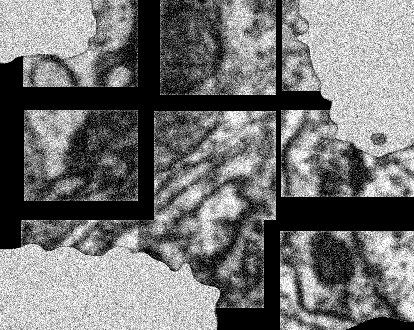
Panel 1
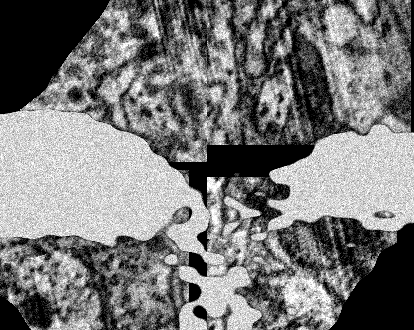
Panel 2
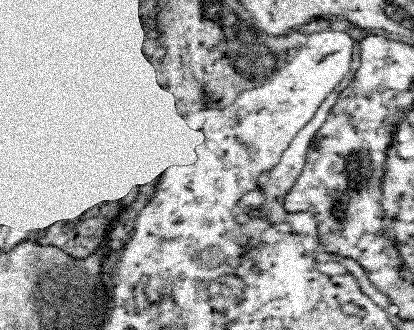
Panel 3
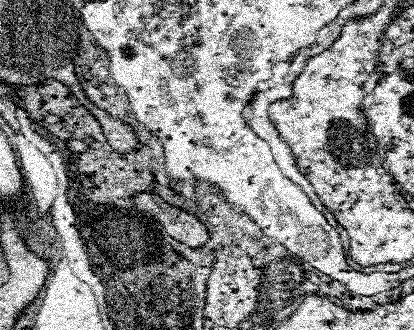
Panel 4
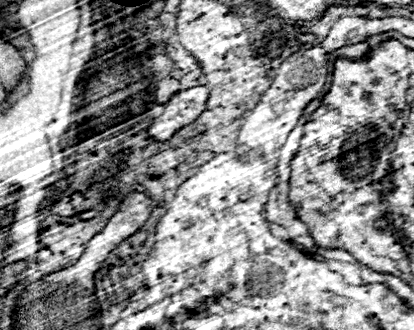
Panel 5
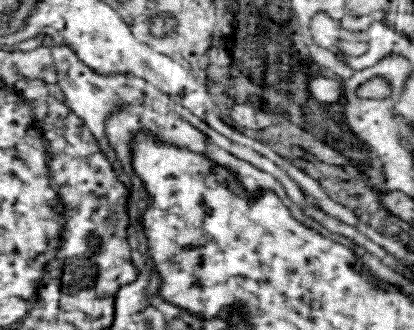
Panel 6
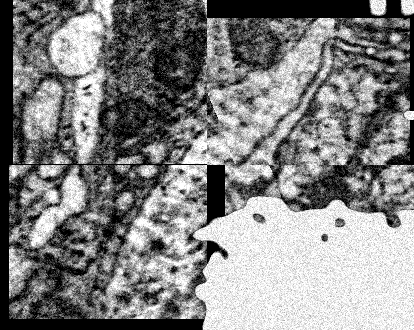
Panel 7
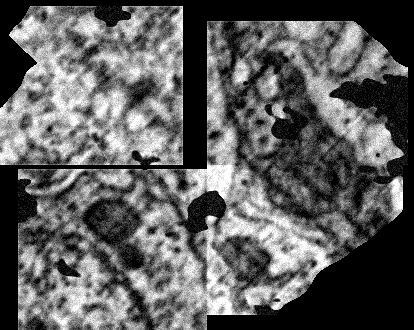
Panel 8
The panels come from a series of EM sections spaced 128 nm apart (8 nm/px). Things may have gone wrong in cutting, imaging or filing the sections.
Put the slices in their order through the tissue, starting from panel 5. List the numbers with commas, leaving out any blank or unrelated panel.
5, 4, 3, 7, 8, 2, 1, 6

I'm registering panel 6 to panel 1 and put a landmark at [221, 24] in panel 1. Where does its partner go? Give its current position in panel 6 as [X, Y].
[215, 23]

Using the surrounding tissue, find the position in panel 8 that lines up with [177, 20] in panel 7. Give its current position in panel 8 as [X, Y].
[336, 205]

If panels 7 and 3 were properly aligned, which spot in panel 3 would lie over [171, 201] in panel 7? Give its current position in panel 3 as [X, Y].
[173, 181]

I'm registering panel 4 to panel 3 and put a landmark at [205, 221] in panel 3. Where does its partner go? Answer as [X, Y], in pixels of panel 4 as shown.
[180, 99]

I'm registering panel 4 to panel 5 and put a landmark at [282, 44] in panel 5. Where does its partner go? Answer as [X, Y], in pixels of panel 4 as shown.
[299, 273]

